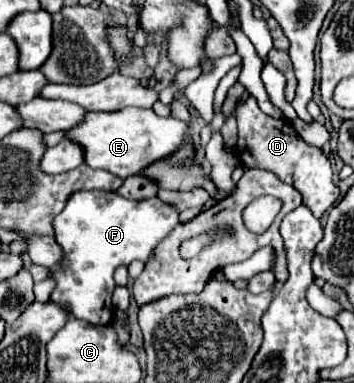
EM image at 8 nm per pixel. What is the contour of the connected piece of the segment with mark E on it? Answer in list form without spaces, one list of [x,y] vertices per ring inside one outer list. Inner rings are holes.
[[[128,107],[114,113],[88,113],[80,127],[68,131],[68,139],[76,139],[84,147],[86,165],[106,169],[120,179],[140,173],[150,163],[174,155],[190,135],[190,125],[174,117],[160,117],[152,109]]]

